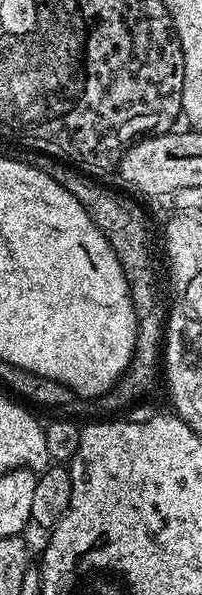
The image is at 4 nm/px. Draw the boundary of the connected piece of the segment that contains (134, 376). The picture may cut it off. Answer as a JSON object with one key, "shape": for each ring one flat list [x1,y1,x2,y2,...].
{"shape":[[46,156,41,159,40,165,45,174,52,176,52,180,56,180,56,184,68,188,68,192,72,192,72,196,76,196,76,200,84,204,90,219,114,245,114,251,130,285,130,295,138,317,138,339,134,345,134,356,138,360,131,362,130,369,122,375,118,385,109,394,102,395,100,399,102,410,106,413,103,415,114,416,117,415,114,414,117,410,122,410,125,406,140,401,145,394,153,392,154,385,160,382,160,367,163,365,163,333,167,307,164,302,162,304,162,294,158,291,157,284,154,283,154,270,150,267,150,250,146,247,150,242,150,234,146,231,146,214,136,203,129,202,128,199,121,198,120,195,113,194,112,191,105,190,104,187,97,186,94,182,89,182,85,178,87,177,85,173,79,172,65,161]]}

